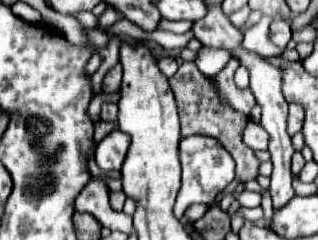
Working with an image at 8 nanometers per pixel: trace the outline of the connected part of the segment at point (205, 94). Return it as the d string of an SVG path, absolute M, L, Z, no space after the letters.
M184 61L178 67L176 75L170 77L170 87L172 87L176 103L178 103L178 113L180 113L180 123L182 123L182 137L210 135L210 137L218 139L224 145L224 149L228 149L228 153L236 161L236 177L240 181L256 179L260 161L258 161L258 157L254 157L254 151L248 145L244 145L244 141L242 141L244 127L248 125L250 119L246 115L242 115L240 111L232 109L228 103L224 105L214 81L210 77L202 75L192 61Z

